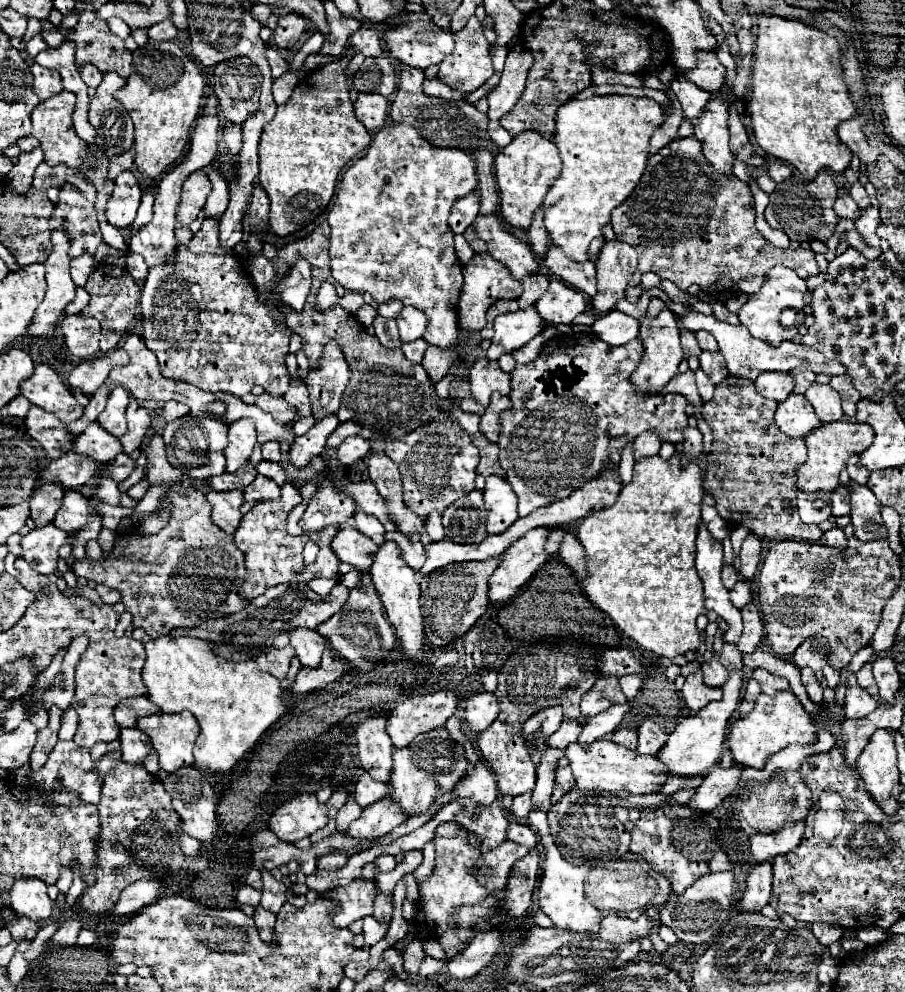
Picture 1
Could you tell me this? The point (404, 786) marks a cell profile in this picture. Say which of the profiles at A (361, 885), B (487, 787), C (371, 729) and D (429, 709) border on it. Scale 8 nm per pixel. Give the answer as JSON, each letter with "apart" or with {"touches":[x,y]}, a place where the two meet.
{"A":"apart","B":{"touches":[461,779]},"C":{"touches":[392,766]},"D":{"touches":[417,735]}}

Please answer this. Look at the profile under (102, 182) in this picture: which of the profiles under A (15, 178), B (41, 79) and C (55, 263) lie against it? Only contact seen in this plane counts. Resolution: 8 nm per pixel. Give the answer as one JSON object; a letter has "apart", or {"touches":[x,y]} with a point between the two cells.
{"A":{"touches":[43,153]},"B":{"touches":[52,96]},"C":"apart"}

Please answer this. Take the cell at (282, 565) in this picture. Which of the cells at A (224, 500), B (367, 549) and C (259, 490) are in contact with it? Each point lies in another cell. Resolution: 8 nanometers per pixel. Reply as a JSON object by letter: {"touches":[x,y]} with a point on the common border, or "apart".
{"A":{"touches":[238,524]},"B":{"touches":[330,544]},"C":{"touches":[271,499]}}

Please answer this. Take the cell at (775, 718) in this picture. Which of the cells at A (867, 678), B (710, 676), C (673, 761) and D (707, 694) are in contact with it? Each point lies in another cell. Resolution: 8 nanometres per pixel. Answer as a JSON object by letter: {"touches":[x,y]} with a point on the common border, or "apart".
{"A":"apart","B":"apart","C":{"touches":[727,731]},"D":"apart"}

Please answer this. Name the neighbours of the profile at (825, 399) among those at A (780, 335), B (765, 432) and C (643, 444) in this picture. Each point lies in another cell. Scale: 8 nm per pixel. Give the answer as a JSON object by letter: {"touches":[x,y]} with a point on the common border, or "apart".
{"A":"apart","B":"apart","C":"apart"}

